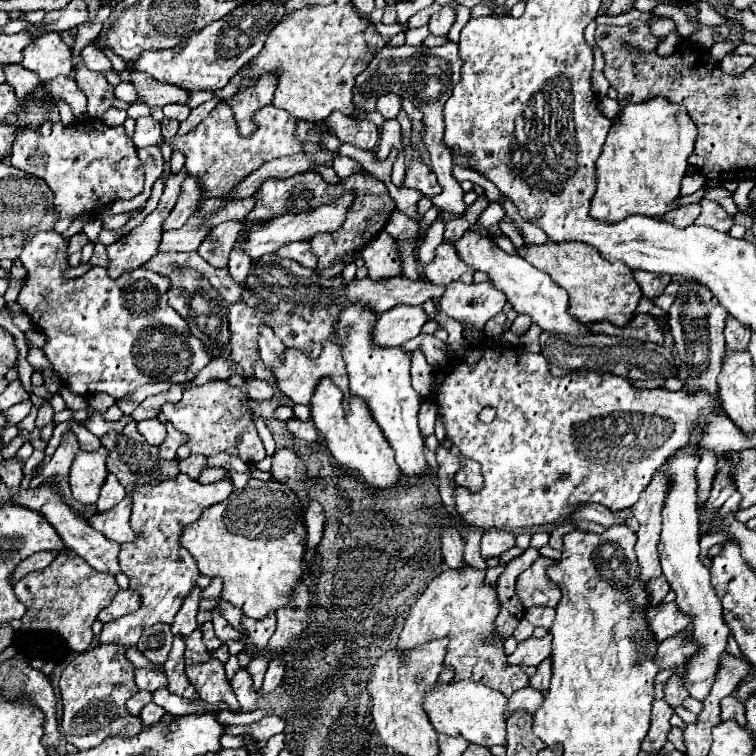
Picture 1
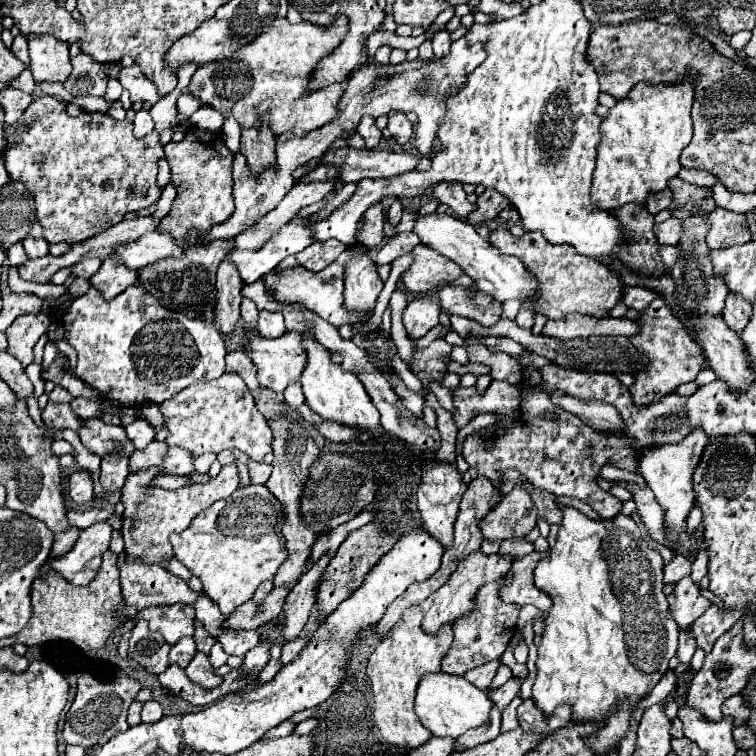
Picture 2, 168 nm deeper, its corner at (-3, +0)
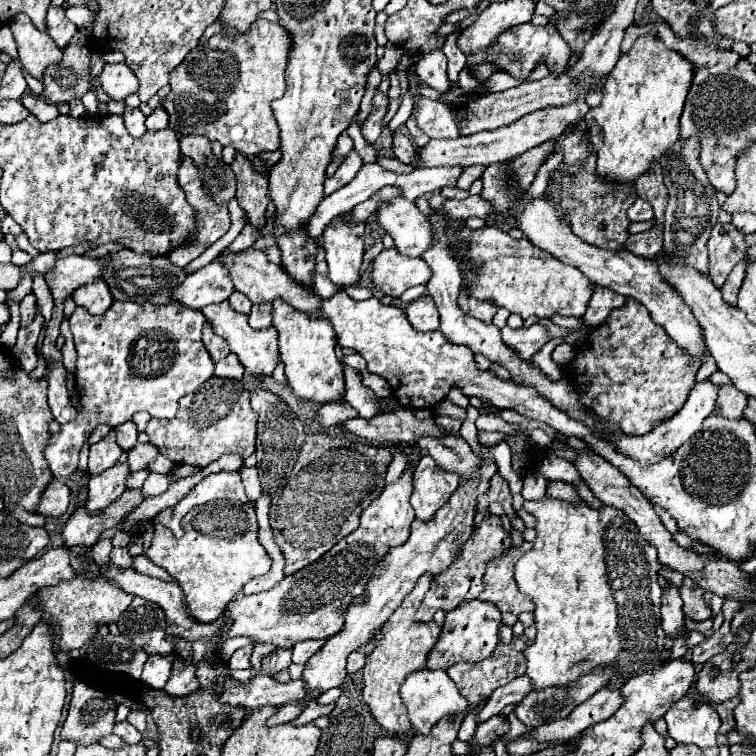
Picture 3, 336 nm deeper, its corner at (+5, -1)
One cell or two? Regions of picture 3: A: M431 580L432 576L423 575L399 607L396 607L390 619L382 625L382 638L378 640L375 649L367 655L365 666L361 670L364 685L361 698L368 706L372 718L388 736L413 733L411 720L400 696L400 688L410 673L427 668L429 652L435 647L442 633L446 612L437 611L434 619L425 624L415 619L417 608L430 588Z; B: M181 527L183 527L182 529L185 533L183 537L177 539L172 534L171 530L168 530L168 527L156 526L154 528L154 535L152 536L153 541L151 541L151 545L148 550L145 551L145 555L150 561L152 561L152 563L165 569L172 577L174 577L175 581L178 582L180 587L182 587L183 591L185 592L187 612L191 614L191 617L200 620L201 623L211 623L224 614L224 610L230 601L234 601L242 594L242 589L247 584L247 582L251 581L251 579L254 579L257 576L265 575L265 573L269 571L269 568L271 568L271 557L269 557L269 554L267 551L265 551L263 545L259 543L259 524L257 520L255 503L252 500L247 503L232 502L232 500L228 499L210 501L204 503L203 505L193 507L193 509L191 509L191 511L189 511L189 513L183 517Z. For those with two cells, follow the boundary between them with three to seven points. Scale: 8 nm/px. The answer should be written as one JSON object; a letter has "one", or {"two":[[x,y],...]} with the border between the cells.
{"A":"one","B":"one"}

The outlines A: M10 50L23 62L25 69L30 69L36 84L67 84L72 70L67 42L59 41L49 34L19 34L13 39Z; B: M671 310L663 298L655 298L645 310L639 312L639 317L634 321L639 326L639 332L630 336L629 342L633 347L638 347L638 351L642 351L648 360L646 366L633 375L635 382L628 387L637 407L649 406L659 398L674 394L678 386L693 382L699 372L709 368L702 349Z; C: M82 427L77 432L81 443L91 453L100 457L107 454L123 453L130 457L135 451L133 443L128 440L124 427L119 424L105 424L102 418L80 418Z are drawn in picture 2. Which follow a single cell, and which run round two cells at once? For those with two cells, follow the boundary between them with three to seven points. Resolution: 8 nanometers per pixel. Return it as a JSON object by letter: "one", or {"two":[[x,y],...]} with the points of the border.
{"A":{"two":[[26,36],[27,52],[30,68]]},"B":"one","C":"one"}

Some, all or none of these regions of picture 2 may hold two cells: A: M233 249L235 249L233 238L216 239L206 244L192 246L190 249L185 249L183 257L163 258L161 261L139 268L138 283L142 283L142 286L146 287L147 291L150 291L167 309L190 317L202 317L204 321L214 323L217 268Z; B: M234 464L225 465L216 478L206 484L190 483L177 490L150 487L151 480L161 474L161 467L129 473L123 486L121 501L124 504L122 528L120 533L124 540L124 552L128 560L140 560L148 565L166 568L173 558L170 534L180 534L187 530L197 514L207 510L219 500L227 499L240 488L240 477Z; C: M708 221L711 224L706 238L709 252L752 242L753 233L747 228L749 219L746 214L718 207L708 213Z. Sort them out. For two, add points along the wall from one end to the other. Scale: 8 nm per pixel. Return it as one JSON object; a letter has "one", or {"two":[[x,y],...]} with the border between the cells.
{"A":"one","B":"one","C":"one"}

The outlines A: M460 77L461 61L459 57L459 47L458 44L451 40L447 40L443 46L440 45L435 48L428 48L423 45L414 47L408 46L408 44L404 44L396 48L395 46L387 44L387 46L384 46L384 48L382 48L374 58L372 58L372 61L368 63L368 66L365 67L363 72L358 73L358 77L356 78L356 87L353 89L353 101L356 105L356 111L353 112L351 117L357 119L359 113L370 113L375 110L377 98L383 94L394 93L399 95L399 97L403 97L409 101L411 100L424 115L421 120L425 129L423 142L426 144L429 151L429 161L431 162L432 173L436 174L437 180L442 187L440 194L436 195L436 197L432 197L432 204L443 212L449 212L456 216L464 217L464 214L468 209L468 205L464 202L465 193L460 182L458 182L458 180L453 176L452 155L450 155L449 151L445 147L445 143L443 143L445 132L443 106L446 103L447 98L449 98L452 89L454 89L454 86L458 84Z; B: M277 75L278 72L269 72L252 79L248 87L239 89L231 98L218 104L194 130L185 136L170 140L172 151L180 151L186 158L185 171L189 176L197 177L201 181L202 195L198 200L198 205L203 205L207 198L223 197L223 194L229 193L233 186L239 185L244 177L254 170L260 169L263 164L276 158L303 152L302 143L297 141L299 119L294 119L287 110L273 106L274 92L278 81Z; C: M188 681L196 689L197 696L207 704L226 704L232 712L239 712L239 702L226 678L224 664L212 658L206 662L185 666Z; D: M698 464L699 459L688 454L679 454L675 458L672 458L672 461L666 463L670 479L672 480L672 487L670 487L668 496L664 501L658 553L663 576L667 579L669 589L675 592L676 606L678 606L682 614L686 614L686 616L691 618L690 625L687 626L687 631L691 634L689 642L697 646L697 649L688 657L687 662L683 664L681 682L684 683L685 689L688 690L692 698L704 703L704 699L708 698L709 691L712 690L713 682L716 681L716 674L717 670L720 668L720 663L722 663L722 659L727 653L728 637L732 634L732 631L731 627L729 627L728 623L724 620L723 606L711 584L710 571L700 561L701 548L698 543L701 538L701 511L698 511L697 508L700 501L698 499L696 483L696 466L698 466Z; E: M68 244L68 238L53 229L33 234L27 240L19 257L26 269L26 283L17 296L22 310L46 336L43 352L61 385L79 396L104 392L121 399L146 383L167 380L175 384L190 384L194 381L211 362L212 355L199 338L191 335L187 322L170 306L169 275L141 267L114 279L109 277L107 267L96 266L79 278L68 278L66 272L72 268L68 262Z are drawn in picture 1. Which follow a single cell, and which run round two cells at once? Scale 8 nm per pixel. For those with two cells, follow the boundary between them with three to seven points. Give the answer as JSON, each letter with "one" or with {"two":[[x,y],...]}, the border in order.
{"A":"one","B":{"two":[[225,101],[242,136],[246,136],[254,128],[254,113],[267,103],[272,103]]},"C":"one","D":"one","E":"one"}

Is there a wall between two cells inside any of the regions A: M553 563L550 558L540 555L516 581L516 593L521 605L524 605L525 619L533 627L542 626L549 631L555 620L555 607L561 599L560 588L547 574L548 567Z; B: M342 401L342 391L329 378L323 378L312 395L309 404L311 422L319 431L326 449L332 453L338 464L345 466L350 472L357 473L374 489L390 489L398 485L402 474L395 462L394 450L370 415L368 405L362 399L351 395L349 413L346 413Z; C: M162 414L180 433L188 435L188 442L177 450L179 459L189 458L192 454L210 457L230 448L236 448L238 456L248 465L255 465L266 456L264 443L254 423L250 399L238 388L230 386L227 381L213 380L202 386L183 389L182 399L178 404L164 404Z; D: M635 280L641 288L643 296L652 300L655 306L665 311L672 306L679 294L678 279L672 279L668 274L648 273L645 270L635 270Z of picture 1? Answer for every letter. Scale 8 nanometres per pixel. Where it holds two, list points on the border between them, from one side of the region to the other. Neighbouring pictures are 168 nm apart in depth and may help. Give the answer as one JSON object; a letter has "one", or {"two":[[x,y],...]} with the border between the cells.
{"A":{"two":[[554,608],[551,606],[532,606],[525,609]]},"B":"one","C":"one","D":{"two":[[673,279],[663,290],[652,300]]}}

